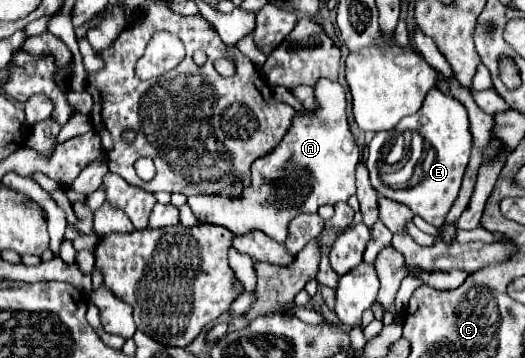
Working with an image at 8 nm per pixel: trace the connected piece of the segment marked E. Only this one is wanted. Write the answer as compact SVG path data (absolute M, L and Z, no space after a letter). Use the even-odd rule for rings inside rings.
M434 88L432 92L428 92L422 108L414 116L402 118L396 128L392 128L390 132L378 132L372 138L372 142L368 144L368 162L366 162L370 170L370 182L380 196L406 204L414 214L424 218L428 224L440 228L444 224L448 210L458 198L472 146L474 142L470 134L466 108L458 100L448 98L442 90ZM414 132L422 138L420 148L412 146ZM398 138L410 144L410 158L406 158L406 162L390 166L386 162L386 154L390 154Z

